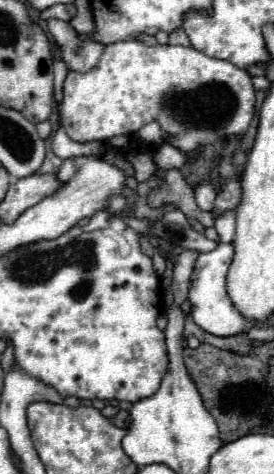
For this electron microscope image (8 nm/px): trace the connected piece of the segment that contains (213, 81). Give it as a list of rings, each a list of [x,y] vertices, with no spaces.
[[[120,41],[104,47],[104,53],[94,69],[88,73],[70,71],[62,101],[58,103],[58,123],[68,137],[78,143],[108,141],[116,135],[134,135],[144,125],[158,121],[164,139],[182,153],[190,153],[200,145],[212,145],[218,139],[244,137],[254,117],[254,87],[248,71],[238,69],[230,61],[220,61],[180,45],[156,45],[148,47],[140,41]]]

